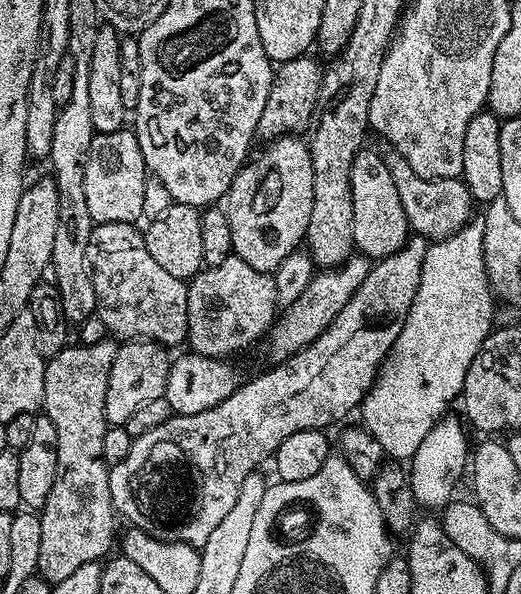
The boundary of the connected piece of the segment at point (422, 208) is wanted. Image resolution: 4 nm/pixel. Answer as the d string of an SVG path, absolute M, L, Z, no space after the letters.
M388 154L386 160L405 209L407 226L414 234L422 235L428 241L447 239L471 222L473 200L462 178L423 179L417 173L413 173L413 169L409 169L409 165L399 155Z

